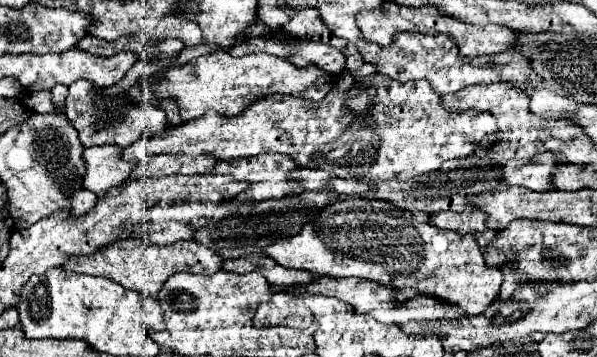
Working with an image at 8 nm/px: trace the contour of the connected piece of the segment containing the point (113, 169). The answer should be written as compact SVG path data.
M102 145L102 147L90 147L82 153L84 159L84 179L82 187L100 195L100 191L108 191L110 187L120 185L128 179L136 163L126 163L120 159L118 147Z

